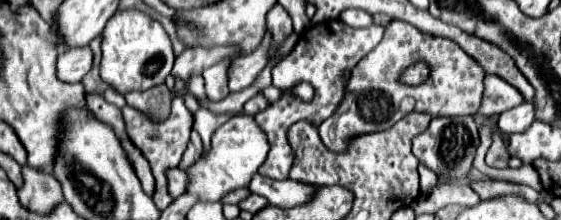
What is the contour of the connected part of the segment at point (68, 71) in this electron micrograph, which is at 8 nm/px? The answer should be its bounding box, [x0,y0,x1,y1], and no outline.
[57,48,93,82]

